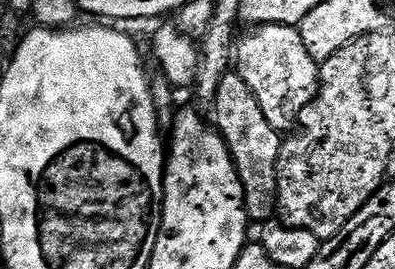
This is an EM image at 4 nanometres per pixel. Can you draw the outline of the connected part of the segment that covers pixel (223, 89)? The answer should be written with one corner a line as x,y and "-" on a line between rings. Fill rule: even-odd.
228,71
215,95
213,107
215,107
213,123
229,146
235,169
241,178
241,186
245,190
248,217
252,221
270,221
276,215
279,206
277,158
283,145
281,133
273,130
273,126
269,126
269,118
261,114
261,106
253,90
245,86
245,78
241,78
238,71

